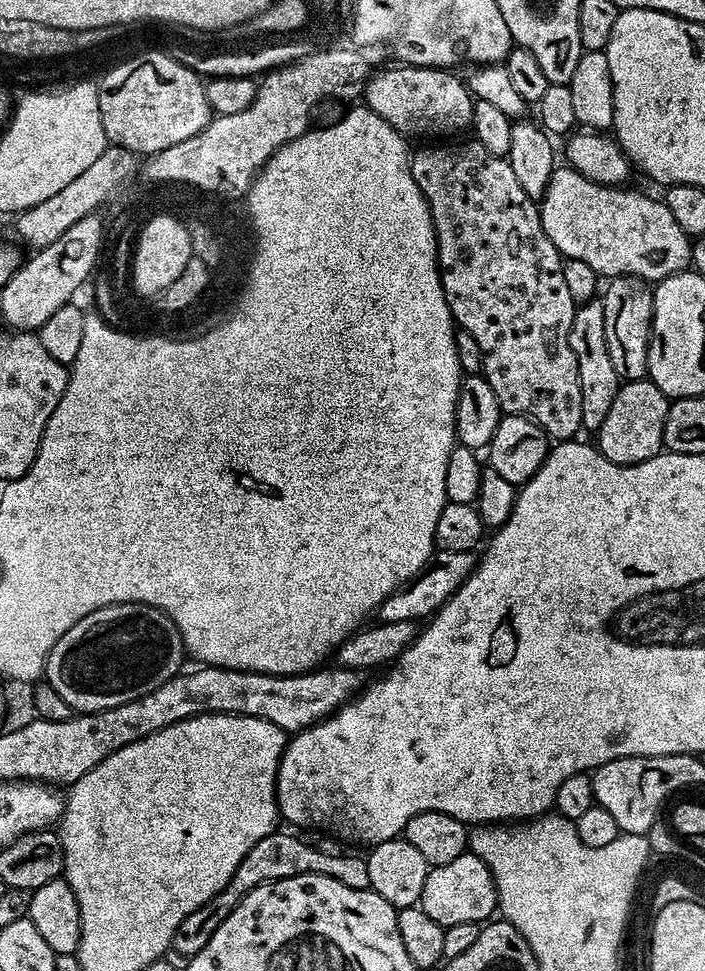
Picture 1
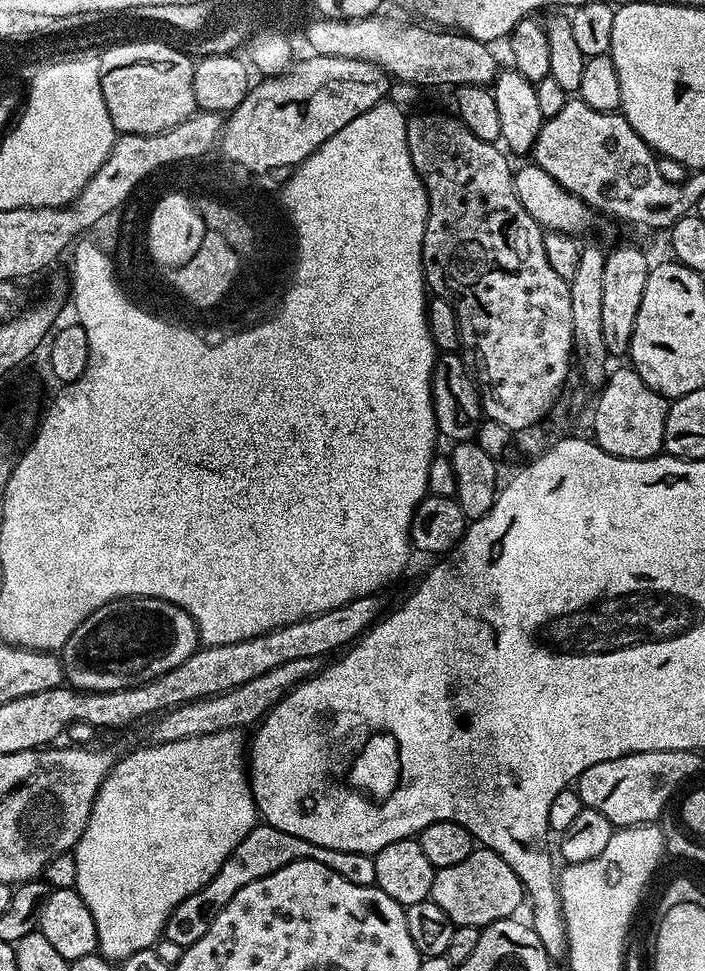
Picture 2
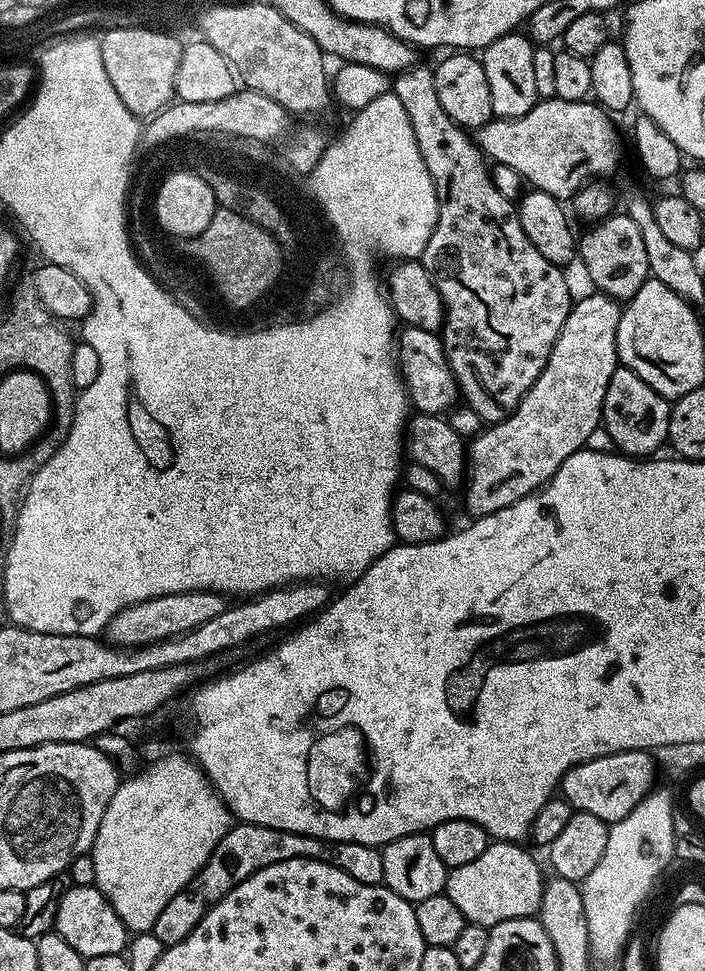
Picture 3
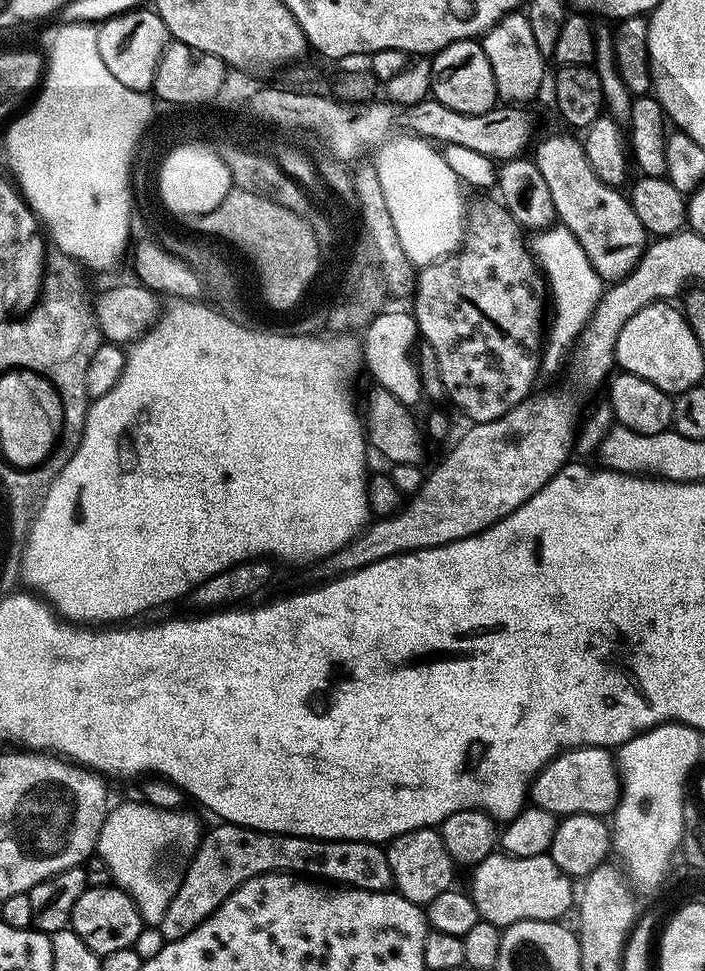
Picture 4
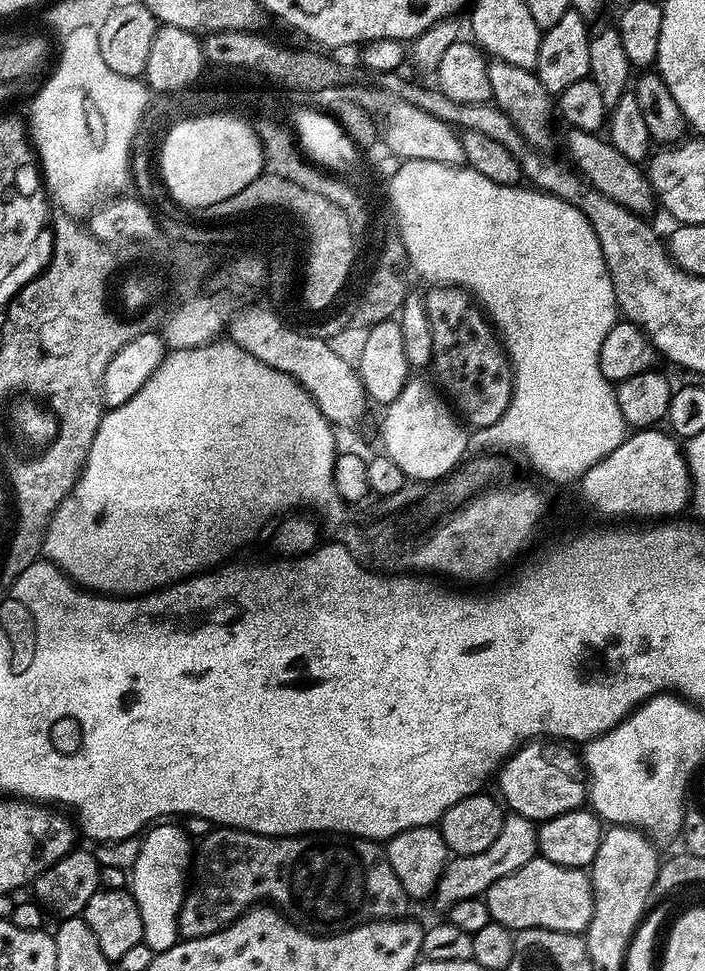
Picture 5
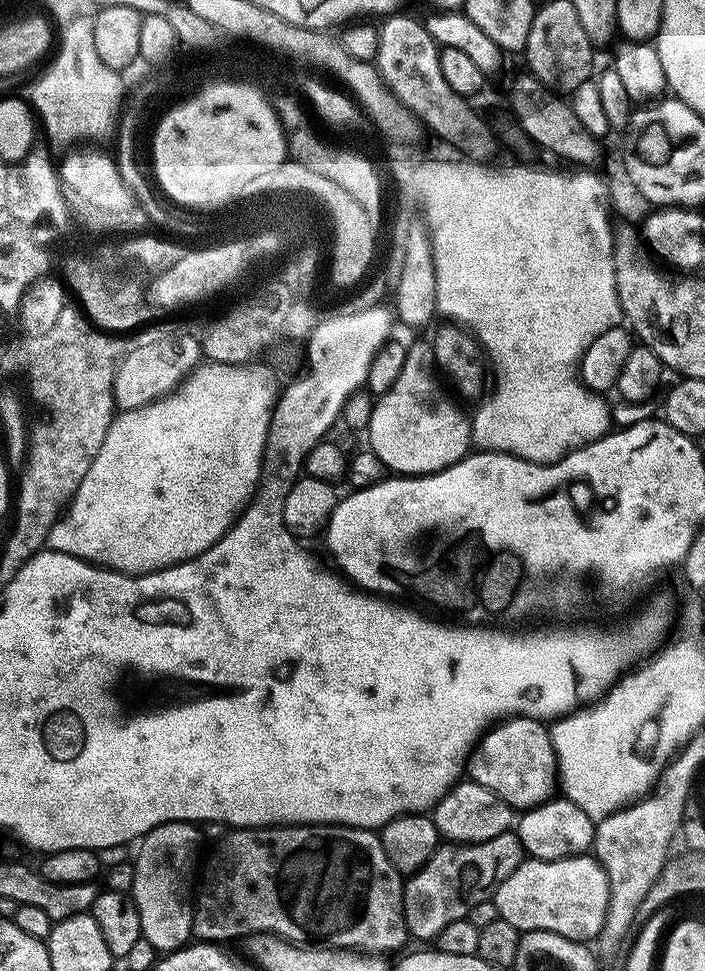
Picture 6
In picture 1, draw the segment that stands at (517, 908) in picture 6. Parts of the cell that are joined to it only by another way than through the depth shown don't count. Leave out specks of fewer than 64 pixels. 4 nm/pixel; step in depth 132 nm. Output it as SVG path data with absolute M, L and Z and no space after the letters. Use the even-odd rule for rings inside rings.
M469 850L464 855L454 858L454 862L446 862L446 866L429 867L426 874L426 886L422 886L418 906L444 929L458 926L458 922L480 924L497 911L496 883L486 862L482 862L480 856L474 855Z

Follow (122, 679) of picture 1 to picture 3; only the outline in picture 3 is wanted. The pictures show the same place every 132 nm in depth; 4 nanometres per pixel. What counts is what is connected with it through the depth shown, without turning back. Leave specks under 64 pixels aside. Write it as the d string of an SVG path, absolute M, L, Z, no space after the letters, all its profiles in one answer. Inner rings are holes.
M179 592L169 596L159 596L153 600L143 600L123 608L114 618L108 620L103 635L107 643L122 648L133 648L139 644L153 644L171 636L194 630L210 618L218 618L226 607L226 600L219 592Z

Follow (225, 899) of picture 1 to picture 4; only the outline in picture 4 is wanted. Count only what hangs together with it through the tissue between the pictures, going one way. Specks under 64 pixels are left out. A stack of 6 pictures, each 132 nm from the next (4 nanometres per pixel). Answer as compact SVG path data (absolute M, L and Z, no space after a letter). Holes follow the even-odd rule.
M227 822L217 823L217 828L212 828L203 833L196 851L191 853L188 869L180 880L180 885L175 885L170 902L166 906L166 914L162 914L162 922L158 931L165 941L186 938L190 930L194 930L203 920L210 918L218 906L222 906L224 899L230 895L242 882L262 875L263 872L283 872L303 874L308 878L319 878L324 882L331 882L336 886L387 892L393 887L392 871L388 861L388 853L379 843L371 840L312 840L308 836L282 836L278 832L259 832L253 828L243 828L237 824Z

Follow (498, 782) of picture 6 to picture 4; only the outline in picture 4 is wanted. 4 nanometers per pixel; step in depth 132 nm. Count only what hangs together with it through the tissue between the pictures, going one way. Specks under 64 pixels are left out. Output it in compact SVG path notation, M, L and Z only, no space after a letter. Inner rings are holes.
M569 748L536 775L530 789L530 800L535 807L553 812L557 818L578 814L604 818L619 804L620 790L620 769L609 749Z

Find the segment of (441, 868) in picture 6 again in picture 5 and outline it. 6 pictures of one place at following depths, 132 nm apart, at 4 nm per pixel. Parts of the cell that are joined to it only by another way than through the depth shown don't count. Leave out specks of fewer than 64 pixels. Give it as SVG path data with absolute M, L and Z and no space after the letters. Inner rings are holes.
M505 815L504 828L498 834L498 838L494 838L494 843L486 846L486 850L482 850L482 854L470 854L449 859L448 864L444 867L444 872L440 875L440 880L436 883L434 900L441 904L441 909L447 910L459 900L475 896L483 897L489 886L498 878L504 878L506 874L514 874L514 870L526 866L526 862L537 859L537 831L537 825L533 821L527 820L525 816Z

